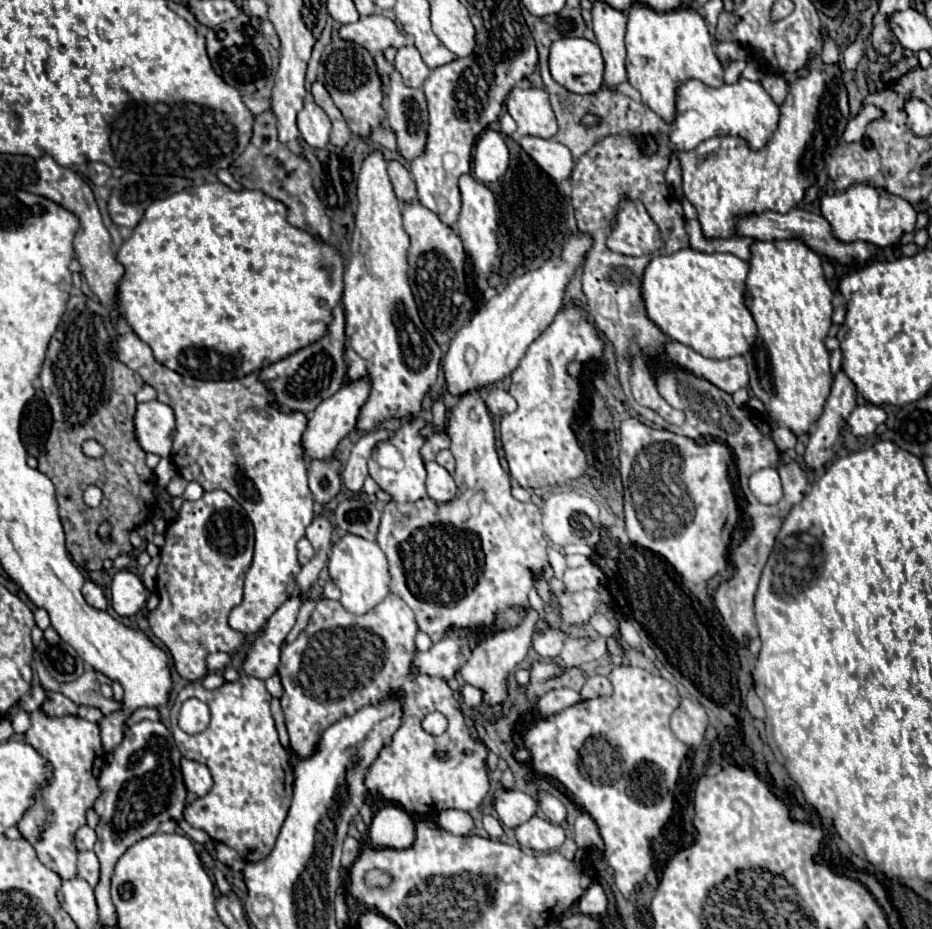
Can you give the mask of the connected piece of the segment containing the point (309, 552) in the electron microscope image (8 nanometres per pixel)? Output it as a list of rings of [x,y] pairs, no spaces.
[[[301,539],[301,541],[297,543],[297,557],[299,557],[299,563],[301,563],[301,565],[309,563],[309,561],[313,559],[313,555],[315,555],[315,551],[313,551],[309,539]]]

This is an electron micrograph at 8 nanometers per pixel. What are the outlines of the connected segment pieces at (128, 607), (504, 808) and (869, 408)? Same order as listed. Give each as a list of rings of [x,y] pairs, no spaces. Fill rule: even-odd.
[[[119,571],[111,583],[111,607],[121,617],[133,617],[147,601],[147,589],[135,573]]]
[[[501,791],[497,797],[495,797],[495,803],[493,803],[495,811],[497,811],[497,817],[499,821],[505,825],[505,827],[519,827],[521,823],[525,823],[527,819],[531,819],[537,811],[537,803],[521,793],[521,791]]]
[[[861,403],[857,405],[849,419],[847,419],[847,431],[851,431],[853,435],[861,437],[861,435],[869,435],[875,431],[877,425],[881,425],[887,419],[885,411],[881,407],[875,407],[871,403]]]

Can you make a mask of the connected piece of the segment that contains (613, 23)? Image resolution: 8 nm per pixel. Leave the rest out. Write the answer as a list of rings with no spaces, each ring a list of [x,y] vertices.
[[[595,1],[593,9],[593,31],[597,45],[605,59],[605,83],[609,87],[619,85],[627,79],[625,73],[625,25],[627,17],[623,11],[611,7],[605,1]]]

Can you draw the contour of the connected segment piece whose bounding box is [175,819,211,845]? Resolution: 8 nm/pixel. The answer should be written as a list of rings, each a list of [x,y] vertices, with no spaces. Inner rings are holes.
[[[179,819],[179,821],[175,821],[183,831],[185,831],[185,835],[191,839],[191,841],[195,841],[195,843],[205,843],[205,841],[209,841],[211,837],[205,833],[205,831],[201,831],[201,829],[193,829],[185,819]]]

